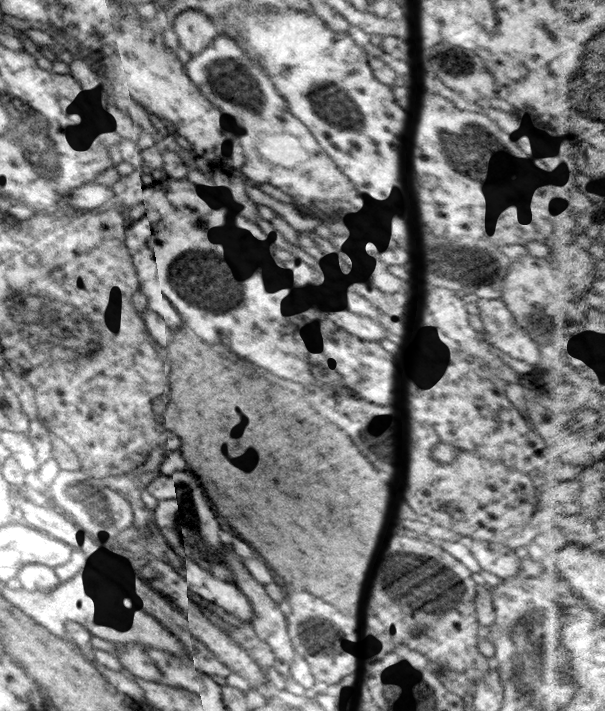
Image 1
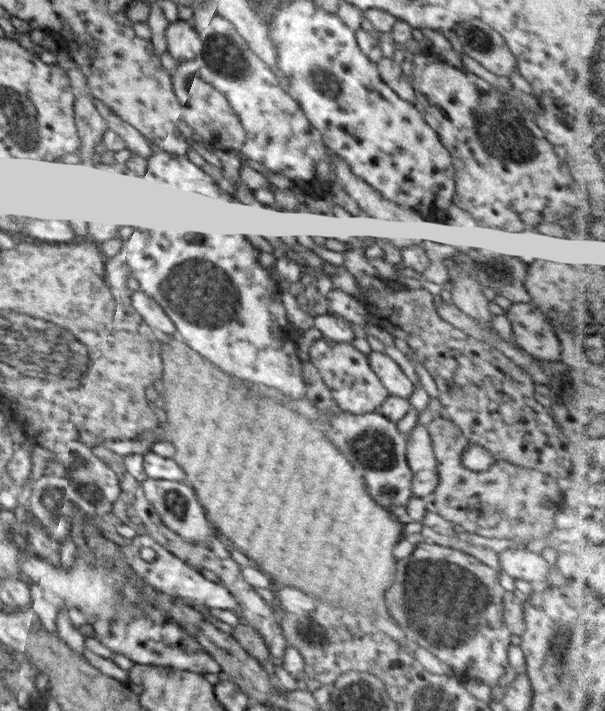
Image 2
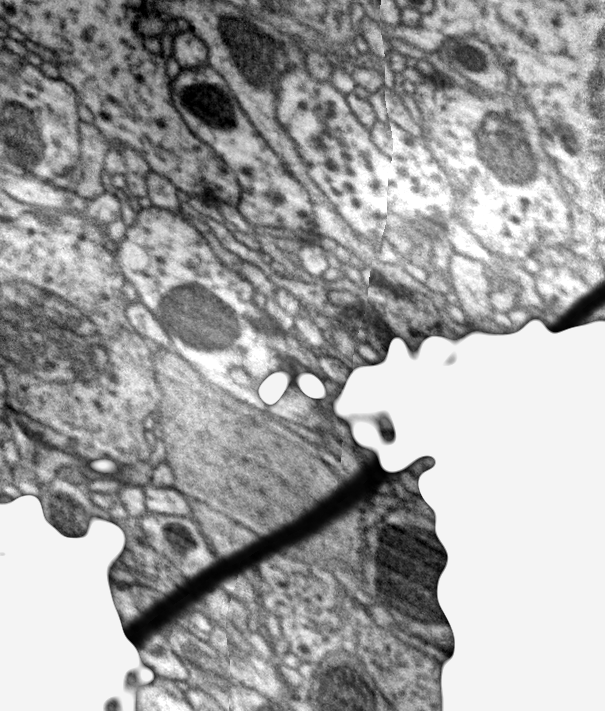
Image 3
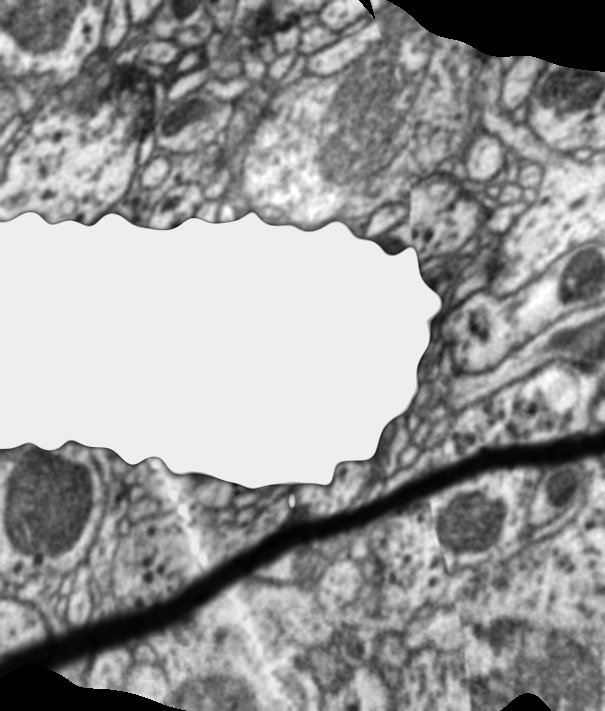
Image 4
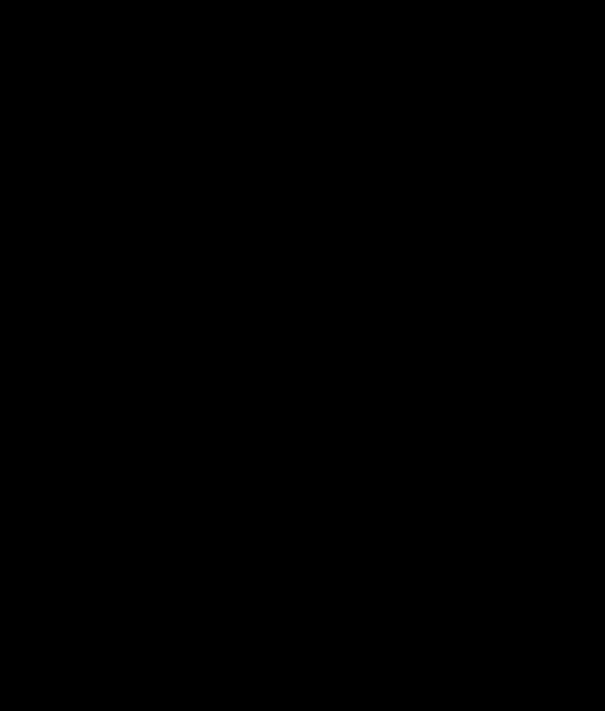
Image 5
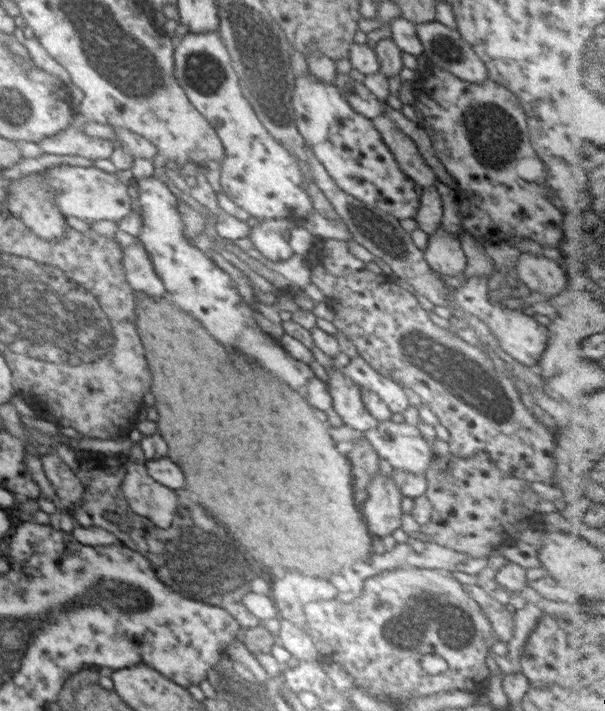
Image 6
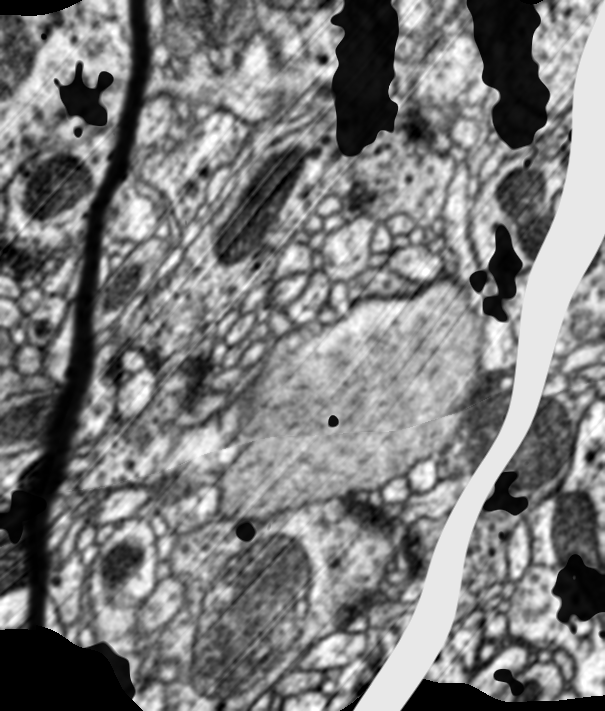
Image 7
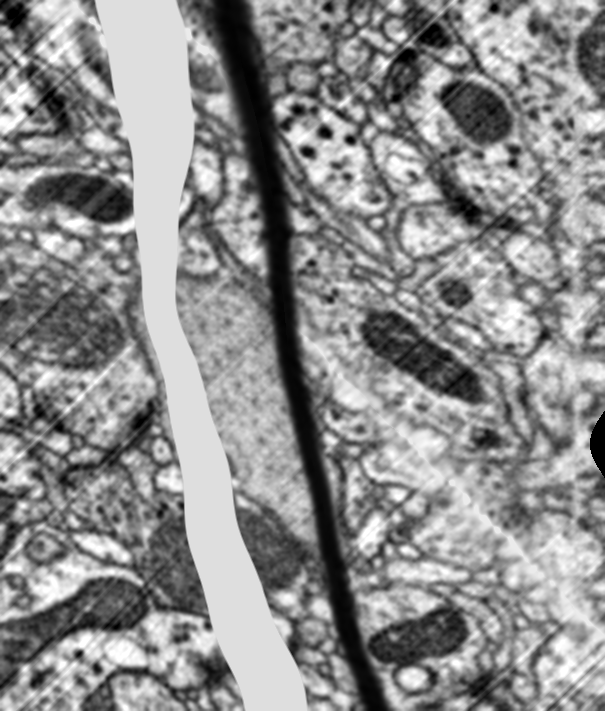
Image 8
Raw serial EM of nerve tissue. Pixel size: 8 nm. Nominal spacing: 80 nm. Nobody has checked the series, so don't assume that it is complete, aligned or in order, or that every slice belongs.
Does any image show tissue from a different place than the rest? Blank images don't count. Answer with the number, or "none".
none

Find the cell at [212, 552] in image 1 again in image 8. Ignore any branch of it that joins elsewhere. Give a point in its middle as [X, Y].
[142, 467]

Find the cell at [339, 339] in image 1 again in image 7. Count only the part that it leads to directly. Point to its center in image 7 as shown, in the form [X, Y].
[303, 310]

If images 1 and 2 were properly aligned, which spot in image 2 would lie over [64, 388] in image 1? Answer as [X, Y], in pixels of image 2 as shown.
[46, 396]

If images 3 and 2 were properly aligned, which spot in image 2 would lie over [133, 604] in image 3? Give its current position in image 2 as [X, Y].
[123, 553]

